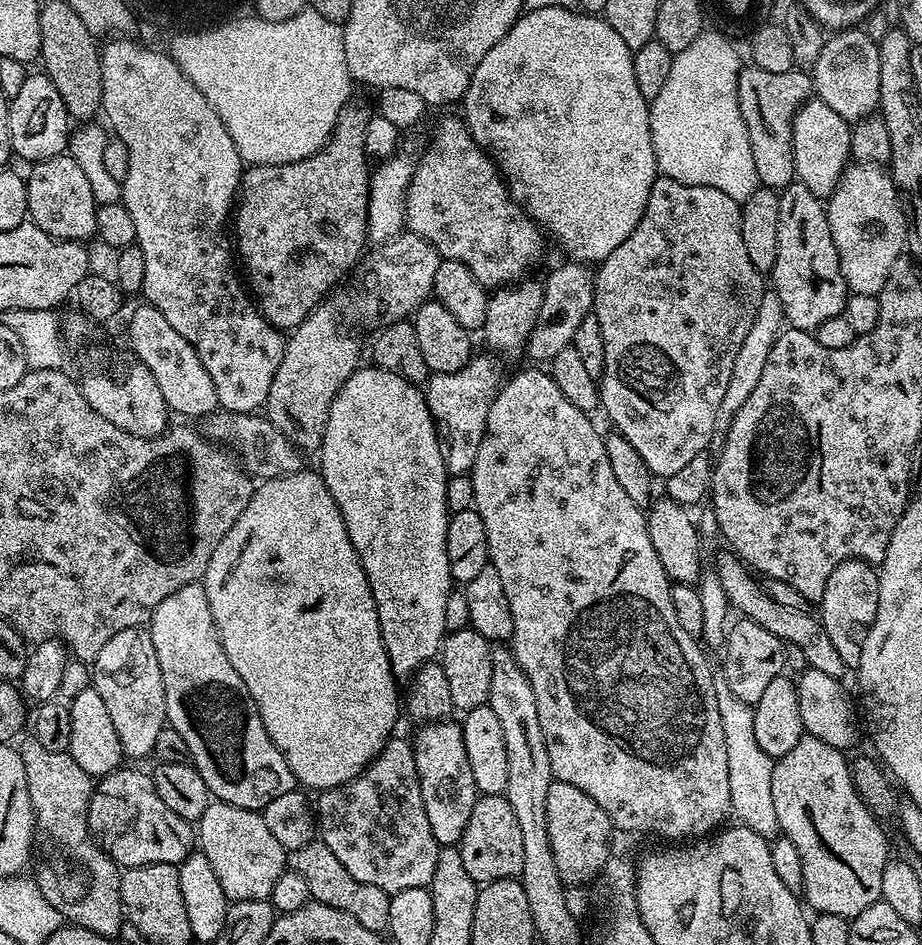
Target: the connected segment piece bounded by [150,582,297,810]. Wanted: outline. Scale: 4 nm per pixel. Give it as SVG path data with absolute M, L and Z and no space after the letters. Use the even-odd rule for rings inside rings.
M203 583L187 584L182 586L182 590L174 590L168 595L154 610L150 621L150 631L154 642L154 650L158 654L158 666L162 670L162 682L164 683L164 693L166 694L166 714L168 715L167 723L182 734L182 739L186 742L186 747L189 750L189 761L198 770L198 774L202 774L209 793L217 801L226 804L233 804L239 808L263 810L272 800L293 791L297 787L297 783L290 766L286 762L286 758L280 753L278 746L274 746L270 734L266 734L266 726L262 726L262 718L258 714L254 698L250 698L242 678L238 678L238 670L234 670L234 666L230 666L230 658L226 658L226 650L222 646L220 635L216 633L216 623L212 620L212 615L210 614L210 606L204 593Z

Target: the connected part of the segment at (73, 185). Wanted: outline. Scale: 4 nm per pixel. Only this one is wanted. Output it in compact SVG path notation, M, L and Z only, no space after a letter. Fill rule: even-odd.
M65 154L49 160L37 160L26 172L28 185L28 220L37 224L46 234L59 240L88 242L96 236L97 203L90 190L90 182L82 175L78 162Z

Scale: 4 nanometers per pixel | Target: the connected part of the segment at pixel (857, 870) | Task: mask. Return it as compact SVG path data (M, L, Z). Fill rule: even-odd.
M804 735L790 754L779 757L773 763L770 794L776 827L786 838L790 838L790 842L794 842L798 858L802 858L802 900L813 913L851 918L862 914L866 906L880 899L882 872L890 859L888 836L884 833L885 825L862 802L852 781L849 757L843 751L828 746L816 737Z

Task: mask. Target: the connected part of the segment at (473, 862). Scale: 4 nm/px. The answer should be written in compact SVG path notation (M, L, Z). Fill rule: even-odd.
M477 795L474 810L470 810L470 822L459 842L462 863L470 878L477 886L483 886L499 880L514 880L522 870L522 830L518 826L518 817L510 807L508 797Z

